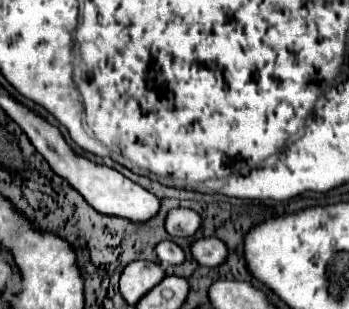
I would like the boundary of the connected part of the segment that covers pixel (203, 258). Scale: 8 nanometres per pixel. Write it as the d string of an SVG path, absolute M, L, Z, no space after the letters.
M198 238L190 244L192 258L202 266L218 266L226 260L226 246L218 238Z

